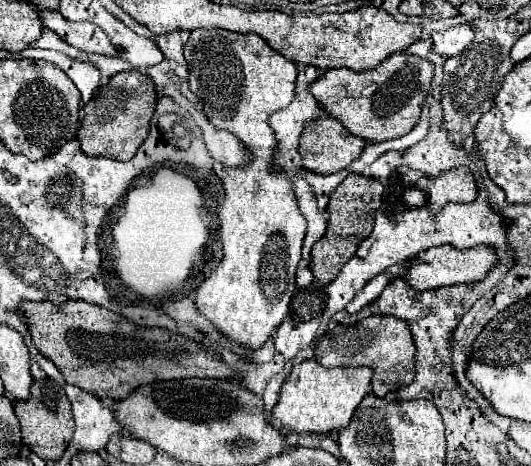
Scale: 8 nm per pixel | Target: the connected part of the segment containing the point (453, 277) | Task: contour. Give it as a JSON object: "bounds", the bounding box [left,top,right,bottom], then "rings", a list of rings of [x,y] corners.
{"bounds":[404,245,498,291],"rings":[[[440,245],[426,249],[414,257],[410,267],[406,269],[404,279],[418,291],[432,287],[450,287],[458,283],[476,283],[486,279],[486,275],[498,265],[498,255],[494,249],[486,249],[486,245],[476,245],[476,249],[454,249],[452,245]]]}

